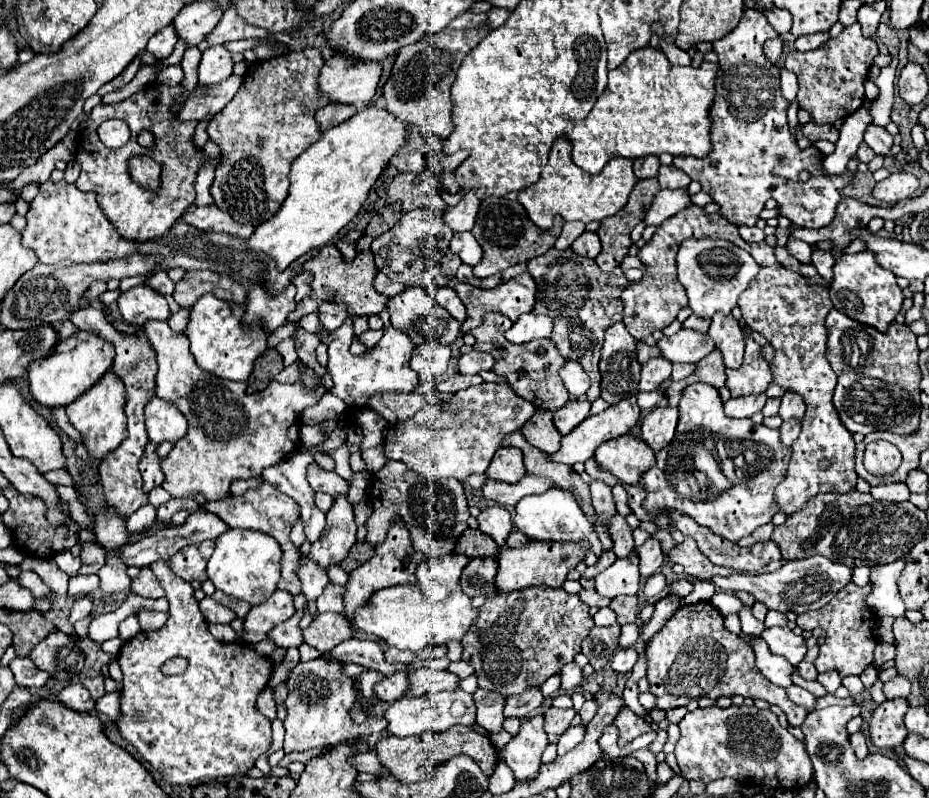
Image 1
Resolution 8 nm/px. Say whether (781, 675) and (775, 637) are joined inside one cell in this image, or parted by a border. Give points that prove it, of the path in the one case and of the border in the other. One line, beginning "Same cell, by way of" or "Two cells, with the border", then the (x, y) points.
Two cells, with the border (760, 637), (763, 638), (763, 640), (769, 645), (769, 650), (773, 654), (783, 656), (783, 658), (787, 659), (787, 662), (790, 662), (795, 667)

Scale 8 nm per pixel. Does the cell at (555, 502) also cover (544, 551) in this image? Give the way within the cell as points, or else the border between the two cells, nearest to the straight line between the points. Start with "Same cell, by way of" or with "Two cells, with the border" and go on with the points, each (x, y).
Two cells, with the border (528, 539), (538, 541), (552, 540), (561, 542), (574, 542), (582, 539), (588, 539), (588, 541), (592, 544), (592, 550)

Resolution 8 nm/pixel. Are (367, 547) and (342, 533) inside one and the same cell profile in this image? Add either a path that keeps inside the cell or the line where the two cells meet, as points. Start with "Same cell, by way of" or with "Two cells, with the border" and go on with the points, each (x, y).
Two cells, with the border (339, 565), (349, 555), (349, 552), (351, 551), (351, 548), (355, 545), (356, 541)

